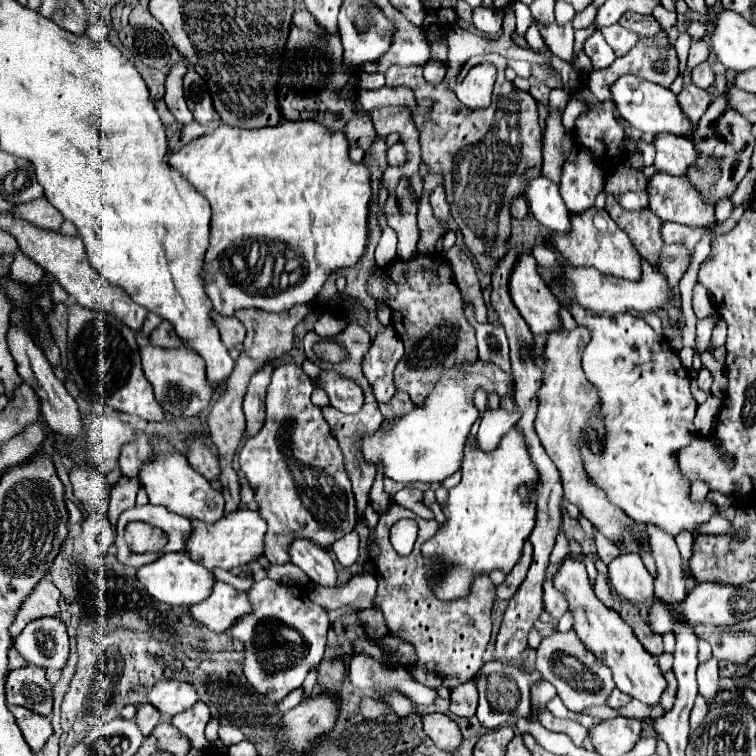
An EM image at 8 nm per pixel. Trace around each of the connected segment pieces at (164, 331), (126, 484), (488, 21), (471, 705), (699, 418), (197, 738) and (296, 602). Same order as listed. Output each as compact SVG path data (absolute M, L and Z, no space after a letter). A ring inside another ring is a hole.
M166 320L150 334L150 342L158 344L158 346L164 346L164 348L174 348L174 346L182 344L182 340L178 340L174 336L174 330L170 328L170 324L166 324Z
M124 476L120 478L120 482L112 488L112 496L110 496L110 522L112 526L116 528L116 522L118 522L118 516L132 508L134 502L136 502L136 492L138 488L134 488L134 484L130 484L130 480L124 480Z
M480 8L478 12L474 12L474 20L472 24L486 36L496 36L502 30L502 18L504 12L496 10L496 8Z
M474 682L460 684L452 690L450 696L450 710L457 716L470 718L476 714L478 706L478 690L474 688Z
M710 394L708 400L698 406L696 416L694 416L694 426L696 426L700 436L712 436L720 406L722 406L722 398L718 398L714 394Z
M196 702L192 708L184 710L184 712L178 712L170 724L180 730L192 744L192 748L198 748L198 750L206 750L208 748L208 740L204 738L204 728L210 720L210 710L204 702Z
M264 578L260 582L254 582L252 590L246 594L250 596L250 602L254 604L254 612L250 616L244 616L242 620L238 620L238 624L234 624L234 628L230 628L230 634L244 642L244 648L246 648L244 650L244 676L246 676L248 684L258 694L262 694L270 702L278 704L290 692L298 690L302 686L304 678L308 676L308 672L320 664L320 660L324 656L324 648L326 648L326 632L328 632L330 622L328 622L324 608L310 604L308 590L302 586L288 586L288 584L280 584L270 578Z

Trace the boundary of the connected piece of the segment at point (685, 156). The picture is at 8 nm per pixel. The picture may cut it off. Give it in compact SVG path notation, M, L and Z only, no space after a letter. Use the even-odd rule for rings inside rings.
M656 136L656 168L672 176L686 176L688 168L696 164L696 150L692 140L682 140L680 136Z

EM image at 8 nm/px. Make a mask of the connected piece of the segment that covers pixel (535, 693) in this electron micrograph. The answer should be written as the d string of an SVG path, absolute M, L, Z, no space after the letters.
M546 680L534 684L534 686L532 686L532 710L534 710L534 714L532 714L530 720L538 720L536 708L538 708L538 706L546 706L546 702L548 702L550 698L554 698L554 696L556 696L556 690L554 690Z

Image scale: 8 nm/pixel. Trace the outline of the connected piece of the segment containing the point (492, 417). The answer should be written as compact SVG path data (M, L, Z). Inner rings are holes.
M486 410L484 416L482 416L482 422L480 422L480 428L478 428L478 442L480 442L480 448L494 448L498 446L498 440L518 422L520 418L520 412L514 410L514 412L506 412L506 410Z

